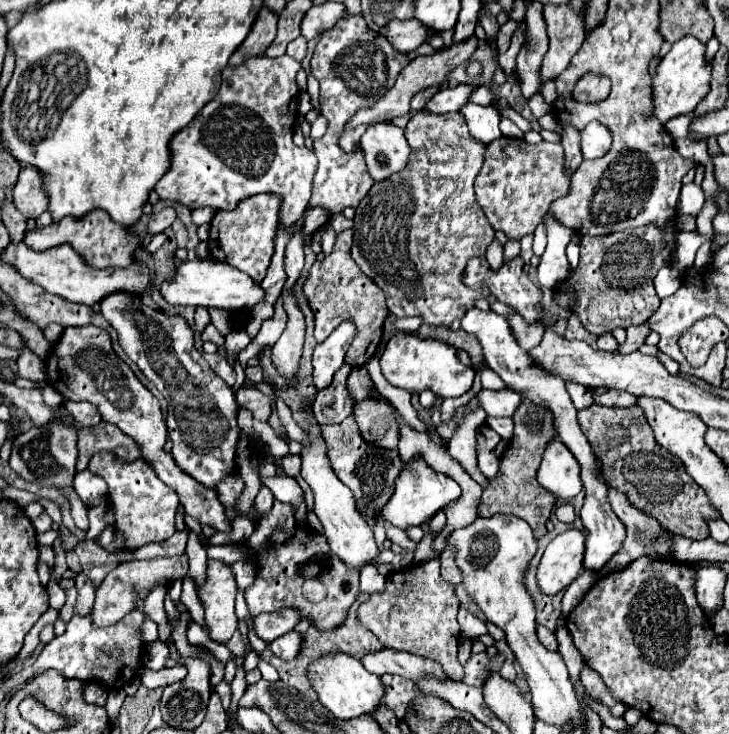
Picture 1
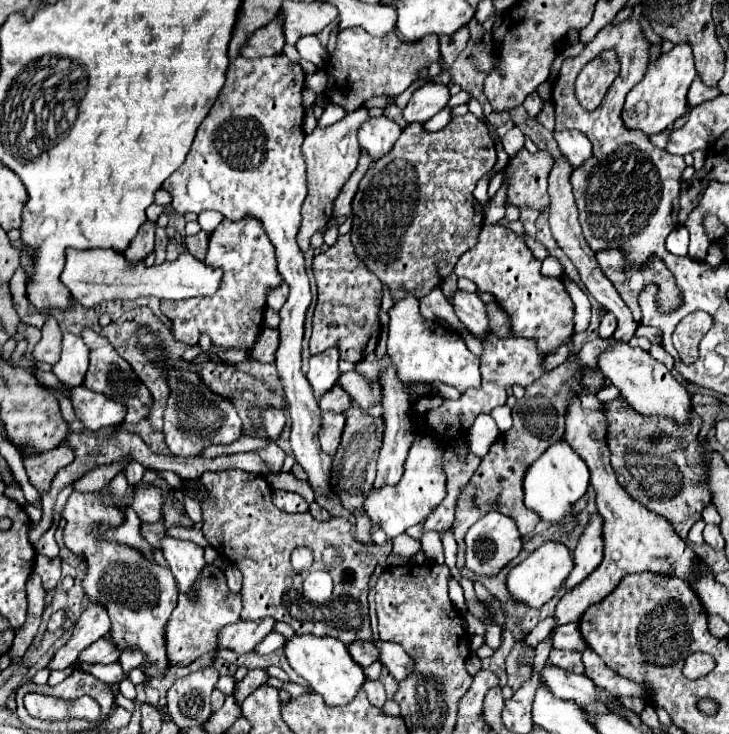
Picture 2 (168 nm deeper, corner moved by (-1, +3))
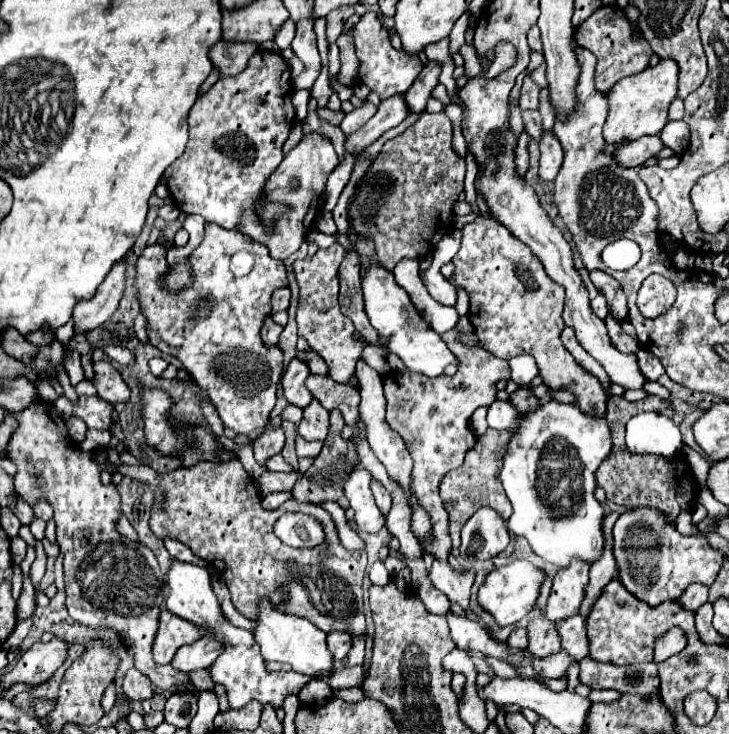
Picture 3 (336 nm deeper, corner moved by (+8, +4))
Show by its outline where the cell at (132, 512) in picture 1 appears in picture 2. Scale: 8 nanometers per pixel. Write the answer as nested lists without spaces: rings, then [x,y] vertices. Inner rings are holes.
[[[146,484],[132,492],[132,500],[128,508],[132,508],[142,522],[156,524],[162,520],[162,504],[164,504],[162,490],[158,486]]]

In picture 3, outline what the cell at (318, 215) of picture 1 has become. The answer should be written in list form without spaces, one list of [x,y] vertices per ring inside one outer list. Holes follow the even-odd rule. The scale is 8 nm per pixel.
[[[305,135],[301,139],[299,145],[295,145],[287,155],[285,159],[281,161],[281,165],[271,173],[271,177],[265,181],[265,187],[263,187],[263,199],[265,201],[271,201],[271,203],[283,203],[283,197],[285,199],[291,199],[291,205],[285,205],[285,213],[273,223],[273,229],[267,229],[263,219],[259,219],[257,211],[247,211],[243,209],[241,211],[241,219],[239,219],[239,227],[237,231],[241,231],[243,235],[251,237],[253,241],[259,241],[263,245],[267,245],[269,253],[273,259],[287,259],[289,255],[293,255],[299,245],[305,241],[305,235],[309,233],[309,229],[313,227],[319,211],[323,209],[323,191],[325,191],[325,183],[327,183],[327,177],[331,175],[331,171],[339,165],[339,159],[337,159],[337,153],[331,145],[331,141],[323,135]],[[291,179],[299,179],[299,189],[289,189],[289,183]]]

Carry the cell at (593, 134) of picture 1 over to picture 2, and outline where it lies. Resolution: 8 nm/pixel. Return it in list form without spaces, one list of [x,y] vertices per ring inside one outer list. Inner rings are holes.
[[[562,130],[554,132],[554,140],[558,142],[560,152],[568,158],[568,162],[578,168],[582,162],[586,162],[592,156],[592,142],[590,138],[580,130]]]

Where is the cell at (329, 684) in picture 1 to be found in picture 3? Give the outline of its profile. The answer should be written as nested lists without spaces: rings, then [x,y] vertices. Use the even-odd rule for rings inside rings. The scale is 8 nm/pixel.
[[[263,597],[257,601],[257,617],[255,617],[255,629],[251,629],[255,641],[261,647],[261,655],[265,661],[279,661],[291,665],[293,671],[315,677],[321,671],[333,671],[333,655],[327,651],[325,633],[309,623],[303,617],[295,617],[291,613],[279,611],[273,607],[273,603]]]

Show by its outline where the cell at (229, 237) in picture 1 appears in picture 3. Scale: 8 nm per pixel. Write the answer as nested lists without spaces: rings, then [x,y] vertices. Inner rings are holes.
[[[205,223],[205,237],[201,245],[189,255],[189,267],[193,273],[193,283],[179,293],[171,293],[159,283],[161,277],[169,273],[163,247],[147,245],[139,255],[135,263],[135,289],[141,313],[147,319],[149,341],[163,353],[169,353],[181,361],[183,369],[207,393],[225,427],[247,435],[253,431],[253,427],[267,425],[277,401],[275,393],[283,373],[283,351],[277,345],[265,347],[259,337],[263,319],[271,311],[273,291],[287,285],[283,261],[271,259],[267,247],[247,239],[247,235],[239,231],[229,231],[215,223]]]

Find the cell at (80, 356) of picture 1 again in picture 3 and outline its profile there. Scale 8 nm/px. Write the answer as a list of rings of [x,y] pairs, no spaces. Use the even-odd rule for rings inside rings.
[[[107,361],[93,363],[93,369],[95,369],[93,385],[97,387],[99,397],[103,397],[105,401],[127,403],[127,399],[129,399],[129,387],[125,385],[125,381],[119,375],[119,371],[111,363],[107,363]]]

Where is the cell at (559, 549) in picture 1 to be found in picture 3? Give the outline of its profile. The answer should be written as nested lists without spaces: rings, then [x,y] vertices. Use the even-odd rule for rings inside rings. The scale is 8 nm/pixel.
[[[511,561],[495,571],[491,571],[485,579],[485,583],[479,587],[477,593],[477,603],[495,617],[495,621],[499,621],[499,627],[507,627],[507,625],[515,625],[521,619],[527,617],[527,613],[533,609],[535,599],[539,597],[539,587],[543,583],[545,575],[533,567],[529,561]]]

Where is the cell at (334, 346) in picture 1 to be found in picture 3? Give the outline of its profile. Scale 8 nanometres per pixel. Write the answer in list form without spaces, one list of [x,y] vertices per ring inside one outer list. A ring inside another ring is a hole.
[[[293,359],[287,369],[285,375],[281,379],[283,385],[283,395],[287,399],[287,403],[295,405],[295,407],[307,407],[307,403],[313,399],[313,395],[307,391],[305,387],[305,379],[307,379],[307,365],[299,363],[297,359]]]

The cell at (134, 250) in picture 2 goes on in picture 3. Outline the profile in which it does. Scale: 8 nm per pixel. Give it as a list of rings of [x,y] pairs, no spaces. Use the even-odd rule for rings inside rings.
[[[121,261],[111,269],[111,275],[107,275],[103,287],[99,287],[95,299],[91,299],[91,303],[79,303],[79,307],[75,307],[73,311],[75,333],[87,333],[105,323],[115,313],[123,297],[123,285],[125,285],[125,263]]]

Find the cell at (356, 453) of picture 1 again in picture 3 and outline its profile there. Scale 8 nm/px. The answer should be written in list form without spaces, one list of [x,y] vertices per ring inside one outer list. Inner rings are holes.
[[[313,399],[303,409],[303,419],[297,431],[307,441],[325,441],[329,431],[329,411],[317,399]]]

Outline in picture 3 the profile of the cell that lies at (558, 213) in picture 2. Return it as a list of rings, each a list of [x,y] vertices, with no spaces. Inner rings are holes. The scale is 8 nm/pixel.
[[[607,315],[605,323],[607,323],[607,329],[609,329],[609,339],[611,339],[613,347],[627,354],[636,354],[639,351],[639,343],[633,337],[629,337],[621,331],[621,323],[617,319],[611,319],[611,315]]]

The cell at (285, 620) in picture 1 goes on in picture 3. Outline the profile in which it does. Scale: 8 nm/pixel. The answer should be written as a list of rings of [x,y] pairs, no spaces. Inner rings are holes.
[[[199,639],[195,643],[189,643],[189,645],[183,645],[171,665],[177,669],[177,671],[195,671],[195,669],[207,669],[215,655],[219,655],[219,647],[215,647],[215,643],[207,643],[207,639]]]

